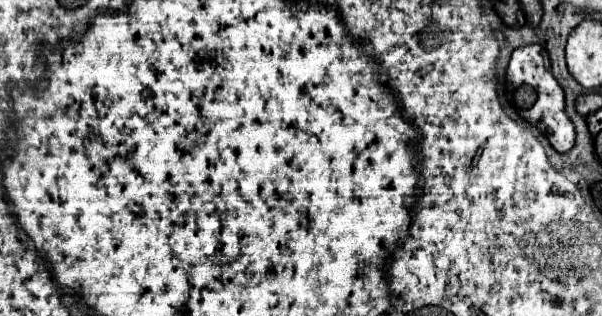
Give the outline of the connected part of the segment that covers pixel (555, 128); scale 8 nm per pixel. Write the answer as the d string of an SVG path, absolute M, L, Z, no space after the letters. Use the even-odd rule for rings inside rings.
M536 43L536 45L524 45L524 47L514 49L512 59L510 59L510 65L508 65L508 71L506 71L506 79L508 79L508 83L512 83L514 87L520 87L520 85L530 85L530 87L534 87L538 99L536 99L536 103L534 103L530 109L520 111L520 115L522 115L524 119L528 119L532 125L538 125L538 127L540 127L540 123L542 123L542 125L546 127L548 141L552 143L552 147L554 147L558 153L570 151L570 149L574 147L574 143L576 143L576 139L574 139L574 137L576 137L576 135L574 135L574 125L572 125L572 121L568 119L566 111L564 111L564 107L566 107L566 103L564 103L564 91L562 91L562 87L558 85L558 81L554 79L554 75L552 75L552 71L550 71L548 55L546 55L544 47Z

